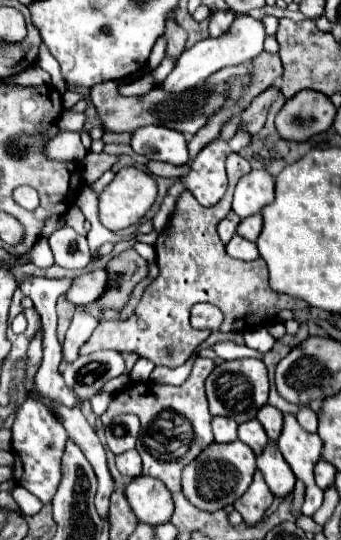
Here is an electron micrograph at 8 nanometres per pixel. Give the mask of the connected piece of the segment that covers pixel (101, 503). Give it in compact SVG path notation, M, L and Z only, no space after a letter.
M53 406L53 412L57 414L57 418L61 418L61 424L65 426L69 438L81 448L81 452L85 454L85 458L89 460L89 464L95 470L95 476L99 480L99 488L97 488L97 496L95 496L95 508L99 512L99 516L103 520L109 518L109 496L113 492L113 478L109 474L107 468L107 458L105 458L105 448L101 446L95 430L87 424L83 412L75 406L75 408L67 408L67 406Z

